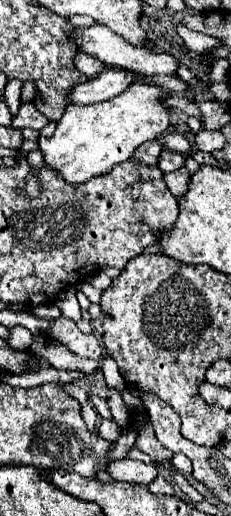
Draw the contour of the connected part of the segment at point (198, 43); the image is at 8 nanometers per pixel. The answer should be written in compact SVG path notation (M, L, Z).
M177 24L177 32L183 38L187 50L191 50L191 52L203 54L203 52L207 52L207 48L215 48L215 40L211 40L211 36L203 36L201 32L193 32L193 30L185 28L183 24Z

